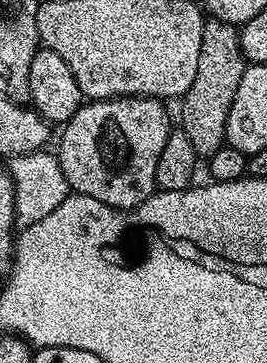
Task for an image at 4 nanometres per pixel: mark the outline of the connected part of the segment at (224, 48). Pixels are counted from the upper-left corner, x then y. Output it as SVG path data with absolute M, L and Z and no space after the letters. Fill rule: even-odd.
M213 18L206 20L206 28L200 34L200 62L196 62L196 78L192 78L192 86L188 86L186 95L180 100L181 131L188 134L192 146L202 158L210 157L226 143L228 110L232 110L236 86L240 86L240 78L244 78L244 70L248 66L238 33L239 29L228 22Z

